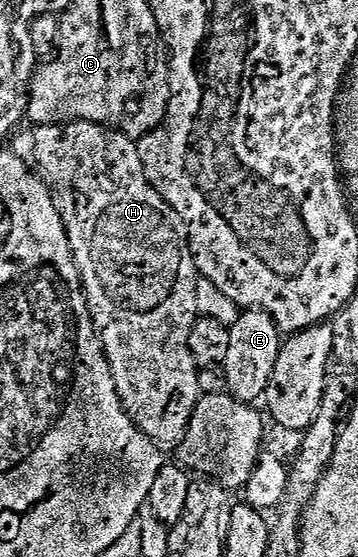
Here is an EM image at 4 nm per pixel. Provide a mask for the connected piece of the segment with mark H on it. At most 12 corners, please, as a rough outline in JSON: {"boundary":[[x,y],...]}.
{"boundary":[[34,128],[127,415],[203,396],[203,274],[138,142]]}

